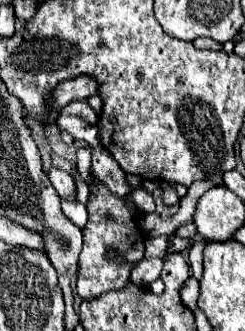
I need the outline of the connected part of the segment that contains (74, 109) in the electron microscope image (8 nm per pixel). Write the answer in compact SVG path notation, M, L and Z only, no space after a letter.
M72 101L72 103L64 105L64 107L60 109L60 113L62 113L62 115L78 115L78 117L88 119L90 123L98 121L98 115L94 115L92 107L88 107L86 101Z

